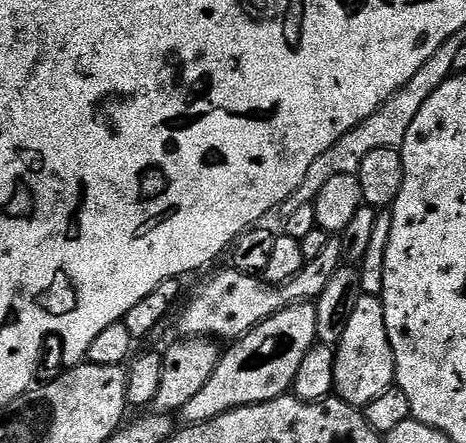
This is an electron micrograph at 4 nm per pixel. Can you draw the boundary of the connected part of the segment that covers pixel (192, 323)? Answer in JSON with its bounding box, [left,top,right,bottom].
[177,236,343,339]

